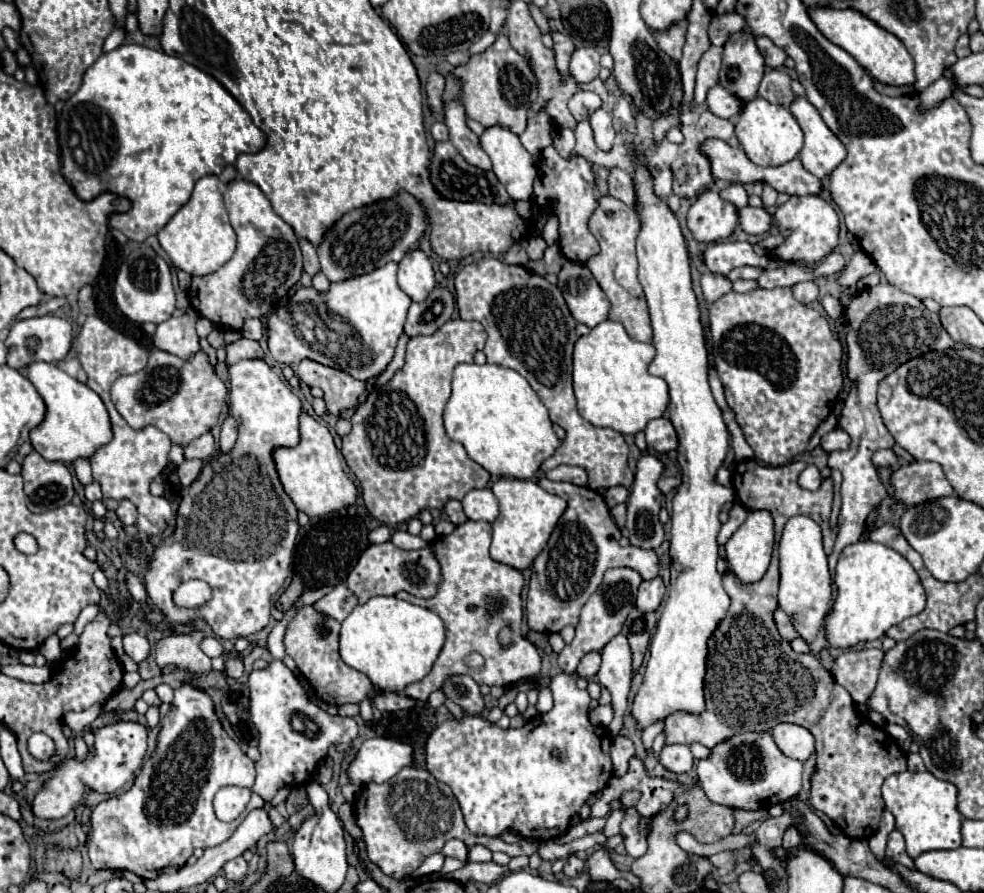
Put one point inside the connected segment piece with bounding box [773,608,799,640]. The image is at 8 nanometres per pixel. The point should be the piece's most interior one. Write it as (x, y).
(782, 620)

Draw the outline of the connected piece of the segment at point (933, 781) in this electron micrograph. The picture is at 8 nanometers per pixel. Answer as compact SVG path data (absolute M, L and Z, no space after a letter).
M899 772L883 782L885 808L893 812L895 826L901 830L907 842L907 854L917 858L927 850L953 850L961 846L961 822L963 816L957 810L957 786L953 782L939 780L925 772Z

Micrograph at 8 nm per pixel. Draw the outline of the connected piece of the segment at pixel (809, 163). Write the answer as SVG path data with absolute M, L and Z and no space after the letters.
M797 96L789 110L805 134L805 144L799 152L803 166L813 176L825 178L845 160L845 146L827 128L817 108L805 96Z

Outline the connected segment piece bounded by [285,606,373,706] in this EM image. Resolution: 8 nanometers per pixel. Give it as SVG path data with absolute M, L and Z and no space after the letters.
M311 606L301 608L295 618L289 622L285 632L285 650L295 660L299 672L307 678L317 698L327 704L341 706L347 702L359 704L371 690L371 682L365 674L349 668L339 656L339 628L341 624L329 616L315 612Z

